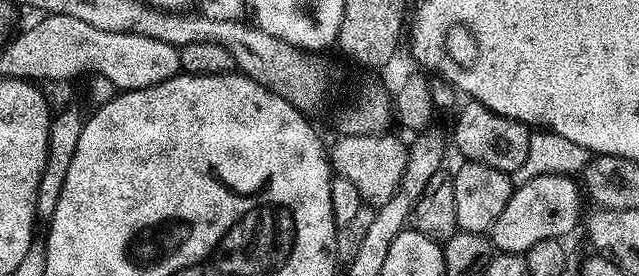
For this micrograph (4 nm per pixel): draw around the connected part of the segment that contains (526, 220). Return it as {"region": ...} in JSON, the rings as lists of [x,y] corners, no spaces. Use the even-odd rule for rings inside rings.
{"region":[[[536,176],[535,178],[531,178],[526,182],[526,184],[517,184],[513,189],[513,193],[511,194],[511,198],[507,202],[505,206],[503,206],[503,212],[499,214],[497,218],[495,218],[493,222],[493,227],[491,229],[491,239],[493,241],[493,247],[496,249],[498,253],[501,254],[524,254],[528,252],[531,246],[535,246],[535,242],[543,242],[544,240],[555,240],[558,238],[565,238],[565,235],[568,234],[569,231],[572,230],[573,227],[578,227],[579,224],[579,216],[577,220],[577,214],[579,212],[579,200],[582,200],[583,192],[579,187],[578,181],[571,176]]]}

